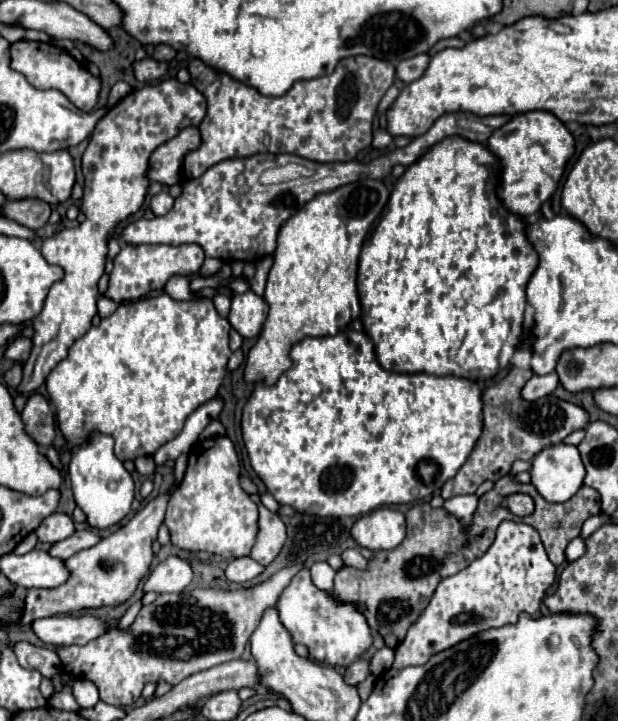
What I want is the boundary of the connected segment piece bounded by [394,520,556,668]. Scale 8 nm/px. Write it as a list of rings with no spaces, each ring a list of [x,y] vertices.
[[[502,522],[498,526],[494,544],[482,558],[438,584],[428,608],[418,622],[410,626],[402,644],[398,644],[394,668],[426,664],[430,656],[452,648],[454,644],[460,644],[486,628],[516,624],[522,612],[540,618],[542,602],[554,582],[556,566],[546,556],[538,532],[522,522]]]

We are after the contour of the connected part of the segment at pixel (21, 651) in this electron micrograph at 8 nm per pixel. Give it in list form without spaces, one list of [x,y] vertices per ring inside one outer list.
[[[18,642],[18,644],[14,644],[14,652],[16,652],[20,666],[38,670],[46,678],[52,678],[60,672],[58,654],[52,648],[34,646],[34,644],[28,644],[28,642]]]

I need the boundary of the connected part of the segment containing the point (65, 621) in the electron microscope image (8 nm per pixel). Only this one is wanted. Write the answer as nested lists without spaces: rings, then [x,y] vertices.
[[[52,616],[32,622],[32,630],[46,646],[68,646],[68,644],[88,644],[90,640],[102,636],[108,624],[92,616]]]

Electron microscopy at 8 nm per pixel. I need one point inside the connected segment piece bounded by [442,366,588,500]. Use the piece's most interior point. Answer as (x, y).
(514, 430)

